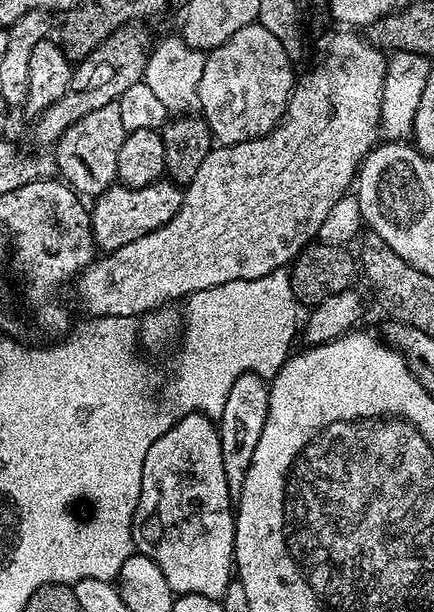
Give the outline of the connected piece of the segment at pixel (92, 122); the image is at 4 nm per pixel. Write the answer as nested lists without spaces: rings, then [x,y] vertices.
[[[115,101],[98,107],[98,111],[90,111],[90,115],[82,115],[78,123],[66,127],[54,146],[59,176],[85,198],[99,197],[117,180],[118,151],[122,151],[124,135],[122,111]]]

